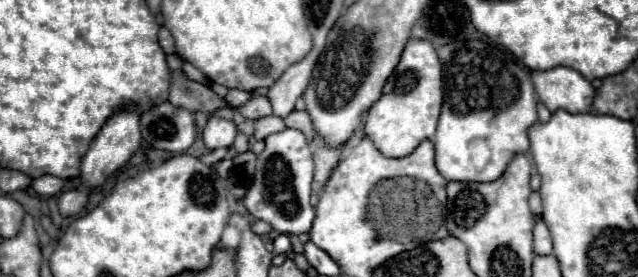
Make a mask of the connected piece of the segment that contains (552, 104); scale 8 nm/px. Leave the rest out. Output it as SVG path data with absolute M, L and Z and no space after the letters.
M570 67L532 71L532 83L540 103L544 103L552 113L558 109L568 113L588 113L596 93L594 87Z

